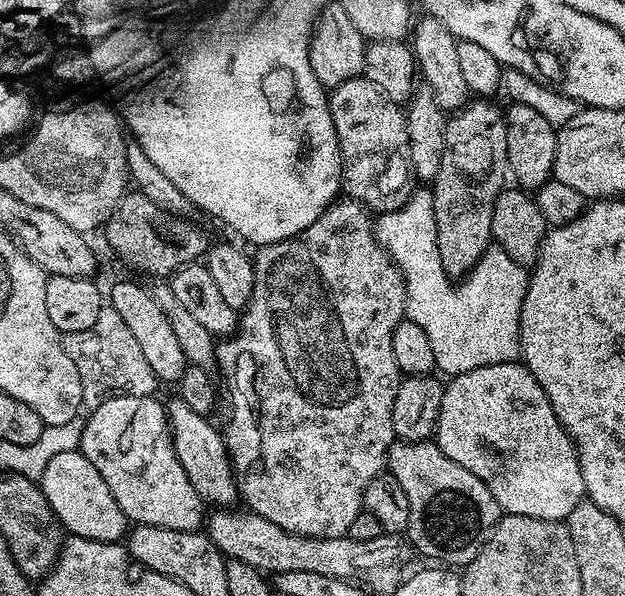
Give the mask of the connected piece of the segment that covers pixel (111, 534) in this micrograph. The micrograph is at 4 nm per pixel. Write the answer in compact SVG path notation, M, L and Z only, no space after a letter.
M79 449L55 455L46 464L40 487L61 527L73 537L117 542L127 535L130 526L128 519L94 464Z

